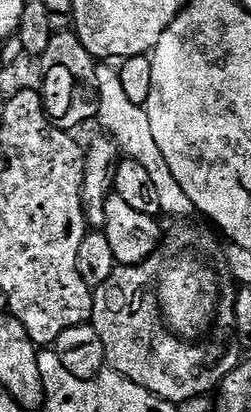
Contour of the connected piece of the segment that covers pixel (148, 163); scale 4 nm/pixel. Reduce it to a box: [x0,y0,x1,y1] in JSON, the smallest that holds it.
[95,65,194,219]

